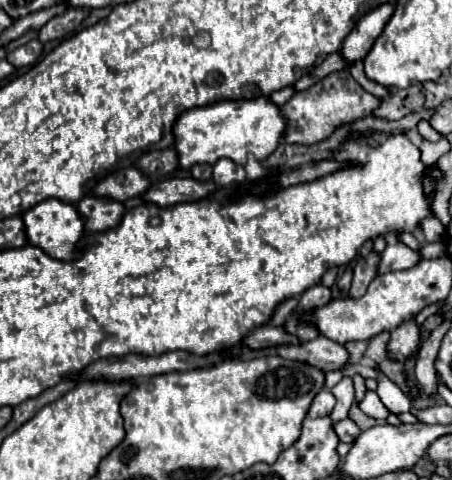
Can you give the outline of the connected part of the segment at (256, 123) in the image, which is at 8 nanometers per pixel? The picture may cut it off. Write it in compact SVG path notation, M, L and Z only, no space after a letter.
M267 96L249 98L249 100L221 100L219 104L209 104L207 108L191 108L175 120L175 150L179 152L179 166L191 168L193 164L215 164L221 158L229 158L235 164L245 164L251 156L255 160L265 160L277 150L287 132L287 118L281 114L281 108L273 104Z

